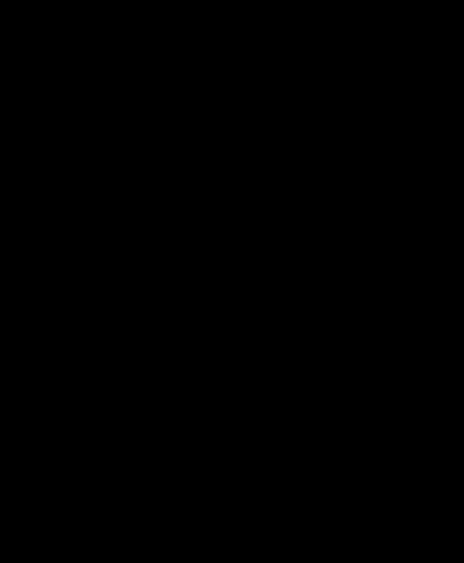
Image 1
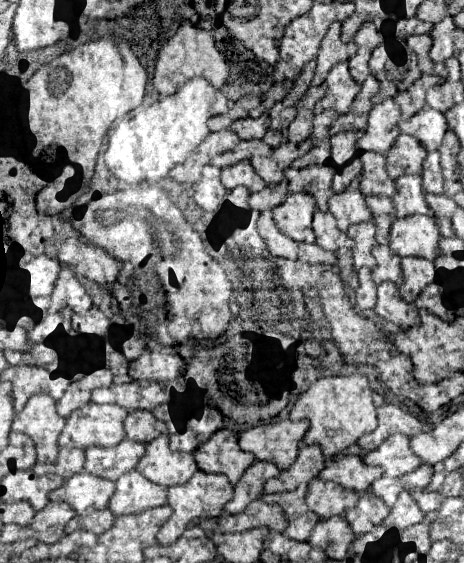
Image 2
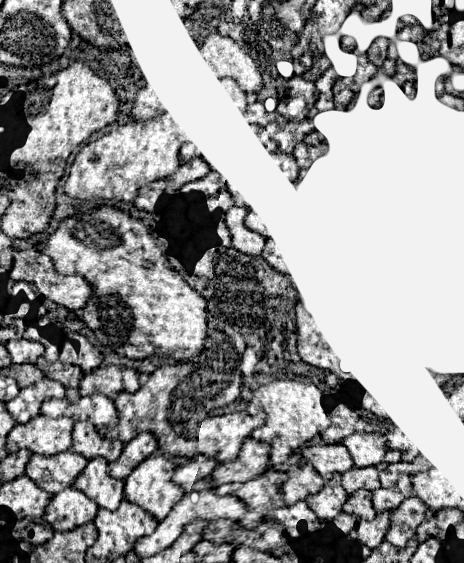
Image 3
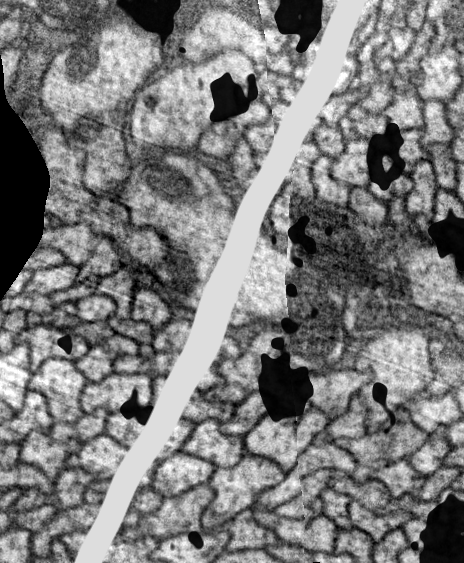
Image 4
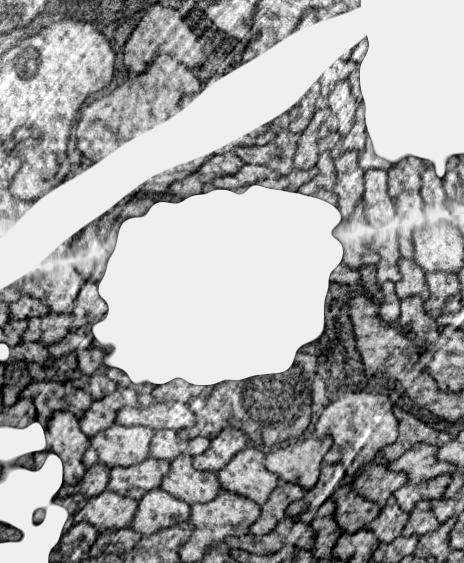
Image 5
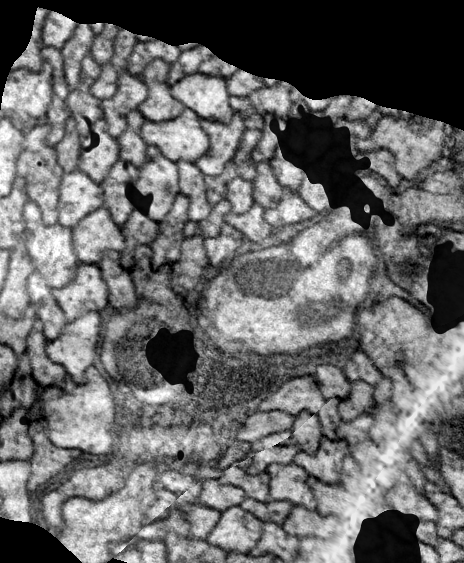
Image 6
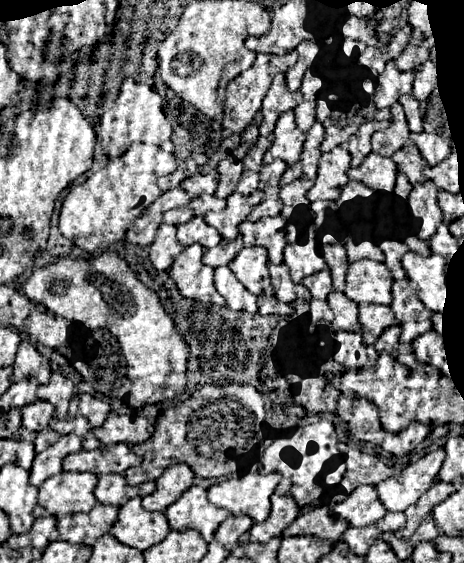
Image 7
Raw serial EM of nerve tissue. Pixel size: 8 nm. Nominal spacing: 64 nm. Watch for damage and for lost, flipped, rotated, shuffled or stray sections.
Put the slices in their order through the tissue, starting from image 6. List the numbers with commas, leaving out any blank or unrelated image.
6, 7, 2, 5, 3, 4

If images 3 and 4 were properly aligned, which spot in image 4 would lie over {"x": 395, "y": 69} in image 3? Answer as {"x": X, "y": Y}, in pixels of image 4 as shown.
{"x": 434, "y": 30}

